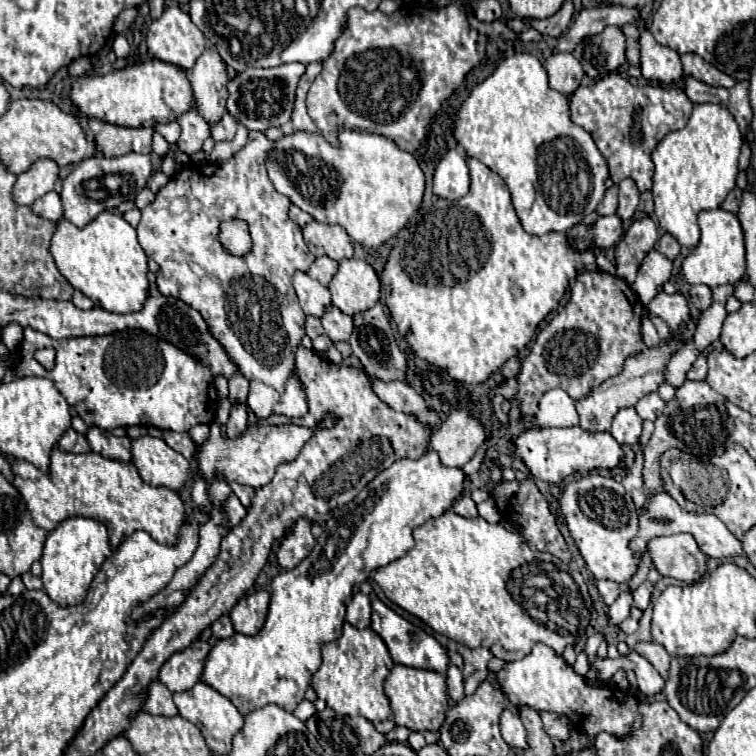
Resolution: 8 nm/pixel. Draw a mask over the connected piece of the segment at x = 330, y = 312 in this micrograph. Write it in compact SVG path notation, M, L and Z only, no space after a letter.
M330 305L324 315L322 315L322 325L324 325L324 331L326 335L332 339L332 341L348 341L350 339L350 333L354 329L352 325L352 317L342 313L338 307Z

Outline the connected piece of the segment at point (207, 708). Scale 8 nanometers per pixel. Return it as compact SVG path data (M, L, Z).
M198 681L190 691L182 691L182 693L174 693L174 703L178 707L178 713L192 721L194 725L200 727L208 747L218 753L218 755L228 755L232 749L232 735L242 727L242 713L236 709L236 705L226 699L224 695L220 695L216 689L212 689L210 685L206 685L204 681Z

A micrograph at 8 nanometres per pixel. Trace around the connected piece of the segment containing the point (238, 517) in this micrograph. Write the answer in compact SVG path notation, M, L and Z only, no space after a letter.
M230 495L230 501L226 501L226 521L240 523L244 515L246 515L246 507L242 507L238 497Z

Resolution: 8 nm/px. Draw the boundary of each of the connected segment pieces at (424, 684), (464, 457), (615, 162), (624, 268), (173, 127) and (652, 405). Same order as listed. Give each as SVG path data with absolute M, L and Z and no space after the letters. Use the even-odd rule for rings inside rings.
M394 665L384 681L384 693L390 699L396 725L406 725L412 731L438 731L448 713L446 677L430 669L414 669L406 665Z
M452 411L430 435L428 449L438 453L442 465L462 467L474 457L484 439L484 427L474 417L466 411Z
M618 73L602 77L592 87L578 87L570 95L570 119L574 125L586 129L592 135L610 169L612 187L606 189L604 199L598 203L596 213L600 217L616 213L618 185L622 179L630 177L640 193L652 189L654 165L650 161L650 153L666 133L682 129L682 125L686 125L690 111L692 101L686 97L682 87L630 85Z
M650 217L634 221L620 239L620 243L614 247L616 269L618 269L616 275L624 279L628 285L632 285L642 259L656 245L656 241L658 241L658 229Z
M170 121L170 123L162 123L162 125L158 125L158 127L154 127L170 145L174 145L176 141L178 141L178 137L180 137L180 125L176 123L176 121Z
M648 393L646 397L642 397L638 403L636 403L636 413L642 417L642 419L650 419L654 421L662 409L666 407L666 403L660 399L658 393Z

